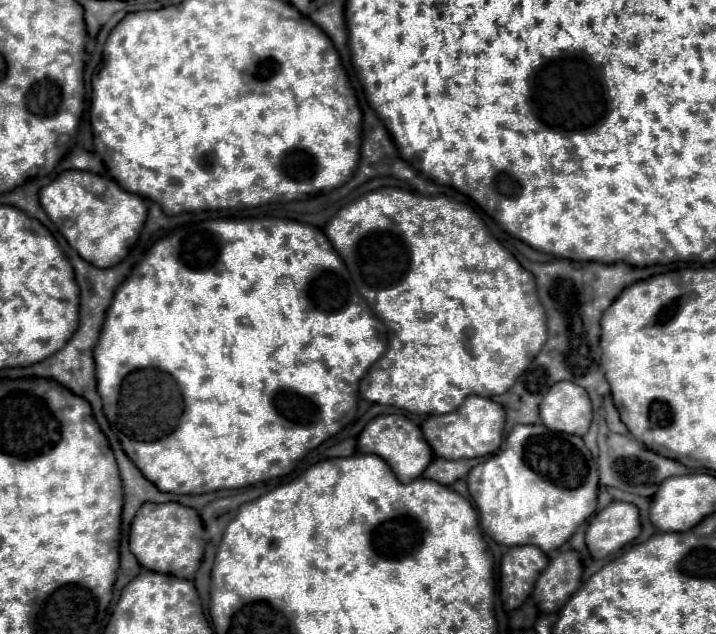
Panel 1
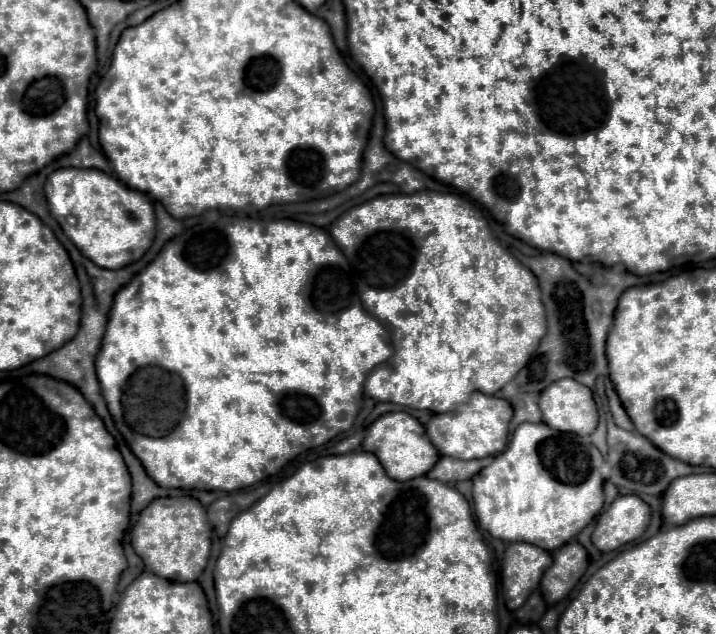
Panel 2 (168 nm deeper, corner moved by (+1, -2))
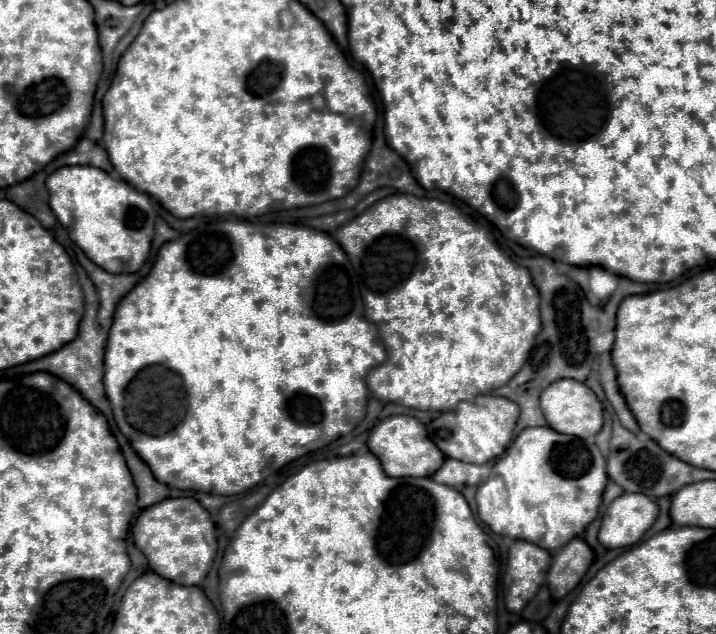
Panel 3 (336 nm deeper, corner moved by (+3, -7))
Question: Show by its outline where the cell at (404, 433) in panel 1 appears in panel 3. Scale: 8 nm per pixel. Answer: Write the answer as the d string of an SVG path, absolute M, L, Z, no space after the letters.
M392 415L380 421L370 431L368 449L380 459L384 473L392 477L432 477L444 463L444 453L428 439L426 427L410 415Z

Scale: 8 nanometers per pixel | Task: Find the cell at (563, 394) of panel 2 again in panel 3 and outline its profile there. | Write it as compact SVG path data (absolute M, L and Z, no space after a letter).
M560 379L560 381L550 383L540 395L540 409L546 417L548 427L564 435L576 435L580 439L594 437L602 429L602 423L604 423L602 405L592 393L592 389L588 389L584 383L574 381L574 379Z

